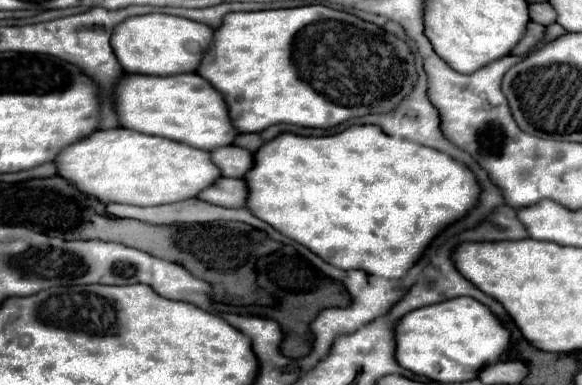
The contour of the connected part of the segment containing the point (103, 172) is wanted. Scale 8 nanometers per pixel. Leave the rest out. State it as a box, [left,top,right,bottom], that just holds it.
[53,127,247,207]

